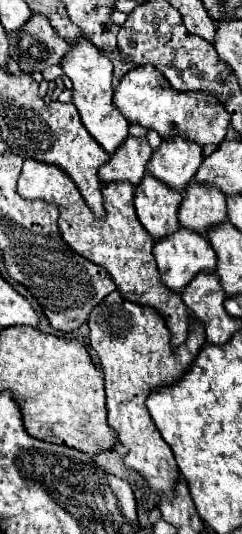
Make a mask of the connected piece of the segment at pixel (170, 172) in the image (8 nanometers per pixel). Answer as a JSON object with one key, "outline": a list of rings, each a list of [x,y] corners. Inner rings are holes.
{"outline":[[[164,140],[158,152],[152,154],[148,162],[148,172],[166,186],[184,194],[202,160],[202,148],[192,140]]]}

